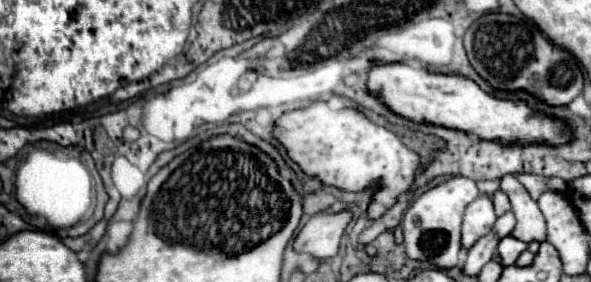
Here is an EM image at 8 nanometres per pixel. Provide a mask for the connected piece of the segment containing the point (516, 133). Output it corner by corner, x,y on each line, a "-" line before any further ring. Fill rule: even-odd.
389,63
371,67
367,87
369,91
379,93
395,113
417,123
425,121
451,129
461,129
465,133
473,133
489,141
499,141
503,145
509,143
561,145
571,141
571,131
567,123
535,113
523,101
495,99
485,91
481,91
475,81
465,79
461,75
441,75
441,73
429,73
427,69
421,67
411,67
407,63
-
561,129
565,129
565,135
561,135

